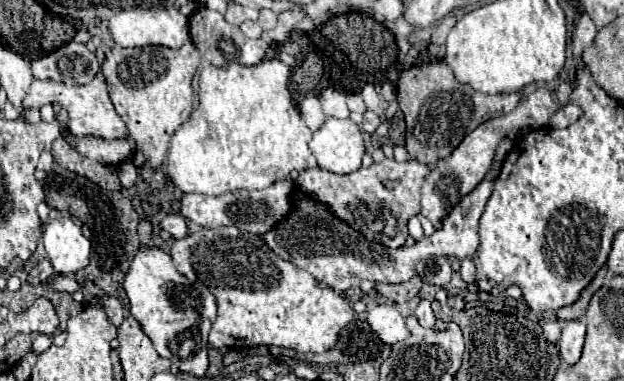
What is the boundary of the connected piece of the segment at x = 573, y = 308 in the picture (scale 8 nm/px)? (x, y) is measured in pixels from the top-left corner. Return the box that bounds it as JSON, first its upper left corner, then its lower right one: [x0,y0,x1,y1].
[557,267,607,321]

